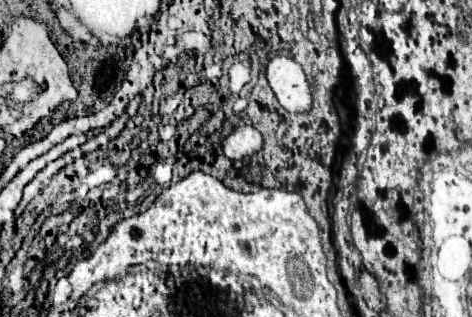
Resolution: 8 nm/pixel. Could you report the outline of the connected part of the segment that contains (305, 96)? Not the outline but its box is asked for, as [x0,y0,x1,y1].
[266,56,312,114]

